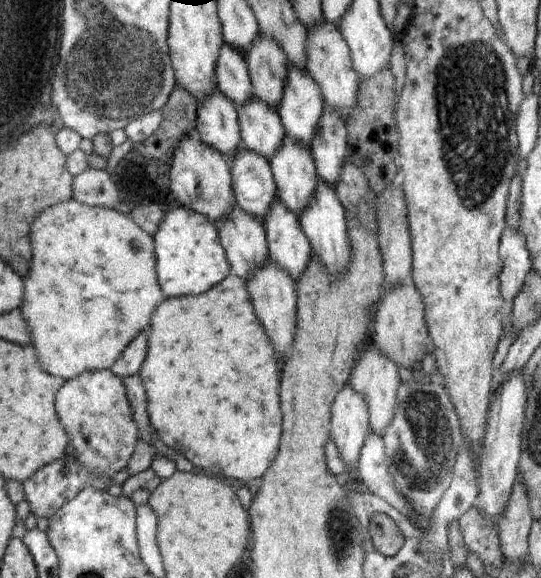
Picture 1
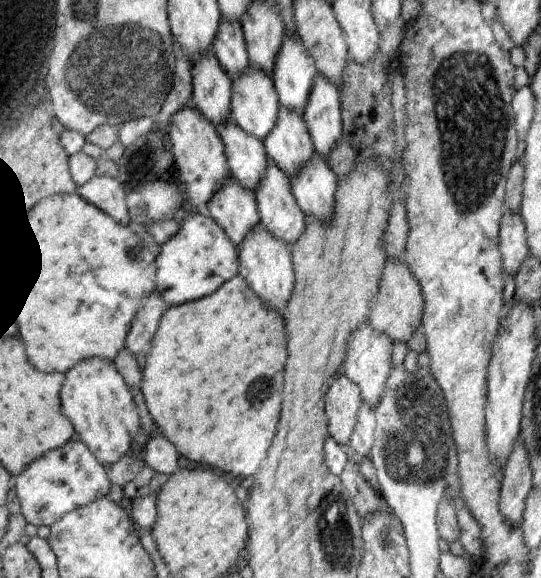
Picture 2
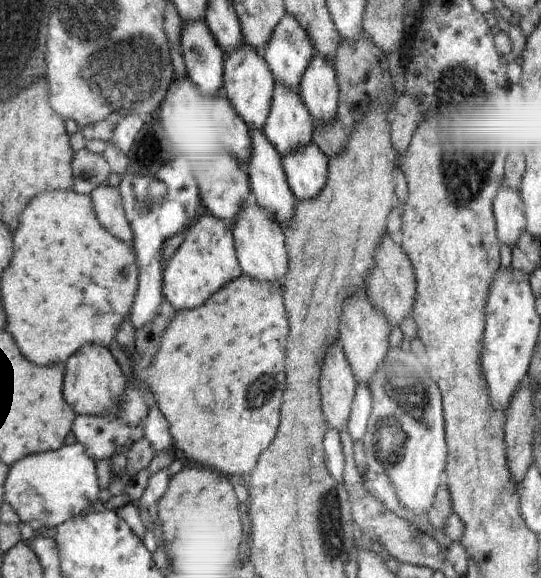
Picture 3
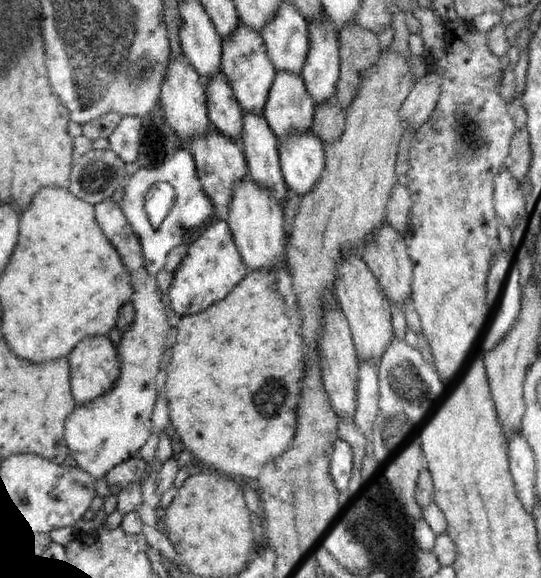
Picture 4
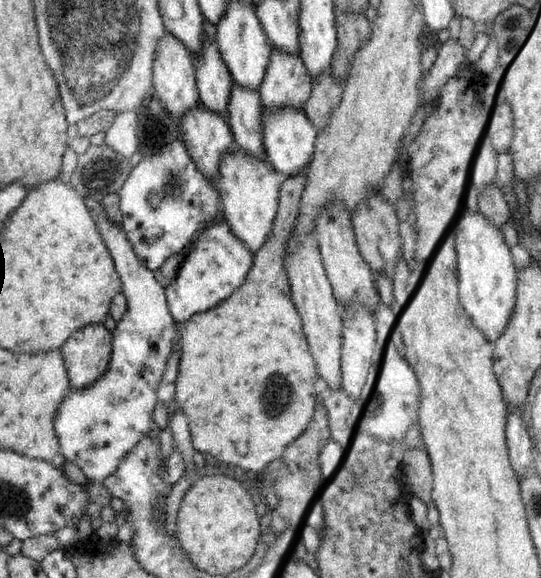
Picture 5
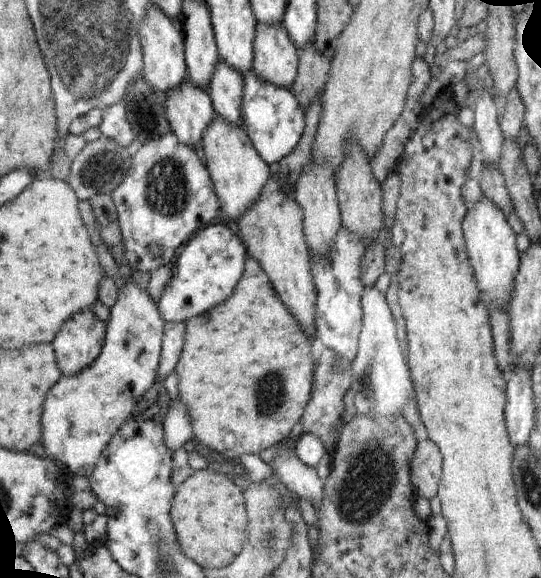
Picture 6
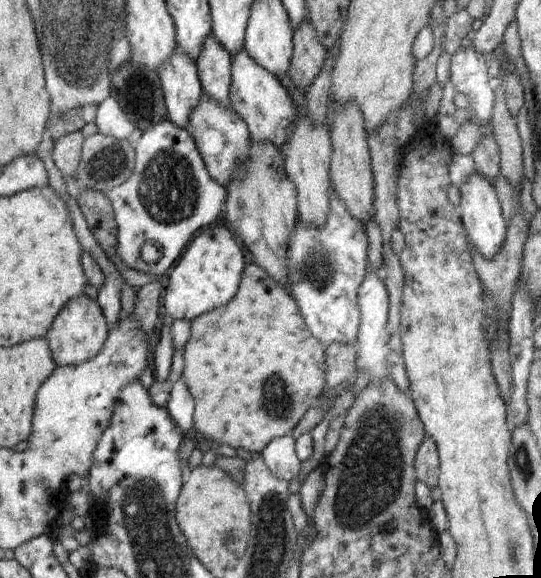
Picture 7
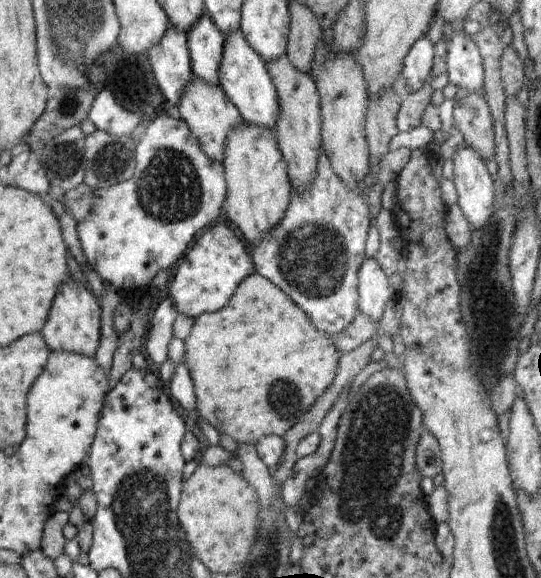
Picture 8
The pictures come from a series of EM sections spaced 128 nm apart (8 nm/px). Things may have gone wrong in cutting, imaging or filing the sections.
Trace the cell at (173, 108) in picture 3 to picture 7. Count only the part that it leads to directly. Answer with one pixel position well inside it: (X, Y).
(153, 29)

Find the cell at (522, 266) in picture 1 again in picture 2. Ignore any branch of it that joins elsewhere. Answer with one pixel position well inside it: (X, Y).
(513, 238)

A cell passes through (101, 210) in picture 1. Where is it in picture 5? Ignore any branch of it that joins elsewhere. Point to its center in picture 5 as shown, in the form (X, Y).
(48, 273)

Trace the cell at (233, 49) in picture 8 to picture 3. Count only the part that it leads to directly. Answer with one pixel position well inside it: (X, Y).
(307, 169)

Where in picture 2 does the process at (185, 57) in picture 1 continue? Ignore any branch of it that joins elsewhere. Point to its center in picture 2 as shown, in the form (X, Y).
(195, 12)

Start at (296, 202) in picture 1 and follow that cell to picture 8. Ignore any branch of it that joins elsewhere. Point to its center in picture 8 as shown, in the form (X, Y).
(266, 22)

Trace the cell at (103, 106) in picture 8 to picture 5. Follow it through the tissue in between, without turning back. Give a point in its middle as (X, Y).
(122, 136)

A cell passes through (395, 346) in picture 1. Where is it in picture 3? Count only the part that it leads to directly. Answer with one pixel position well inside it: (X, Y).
(391, 286)

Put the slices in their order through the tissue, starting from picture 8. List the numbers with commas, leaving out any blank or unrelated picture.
8, 7, 6, 5, 4, 3, 2, 1

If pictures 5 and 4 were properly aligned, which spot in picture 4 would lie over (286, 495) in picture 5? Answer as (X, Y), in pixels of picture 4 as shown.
(284, 497)

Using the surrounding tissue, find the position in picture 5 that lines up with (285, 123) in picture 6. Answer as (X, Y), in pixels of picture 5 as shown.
(291, 126)

